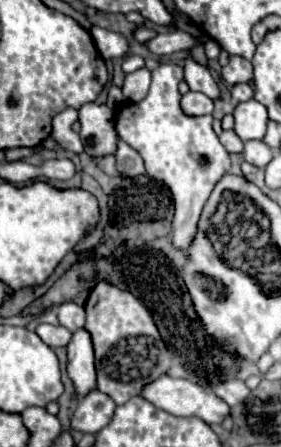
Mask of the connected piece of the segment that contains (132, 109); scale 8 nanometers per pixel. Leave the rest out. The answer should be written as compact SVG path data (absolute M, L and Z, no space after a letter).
M160 64L152 72L152 86L148 96L138 104L124 104L118 110L116 130L118 136L142 156L146 174L162 180L172 190L176 204L176 214L172 220L174 246L186 250L190 240L194 240L198 216L202 214L212 188L230 170L230 154L212 130L212 116L192 118L180 110L180 80L180 66Z

